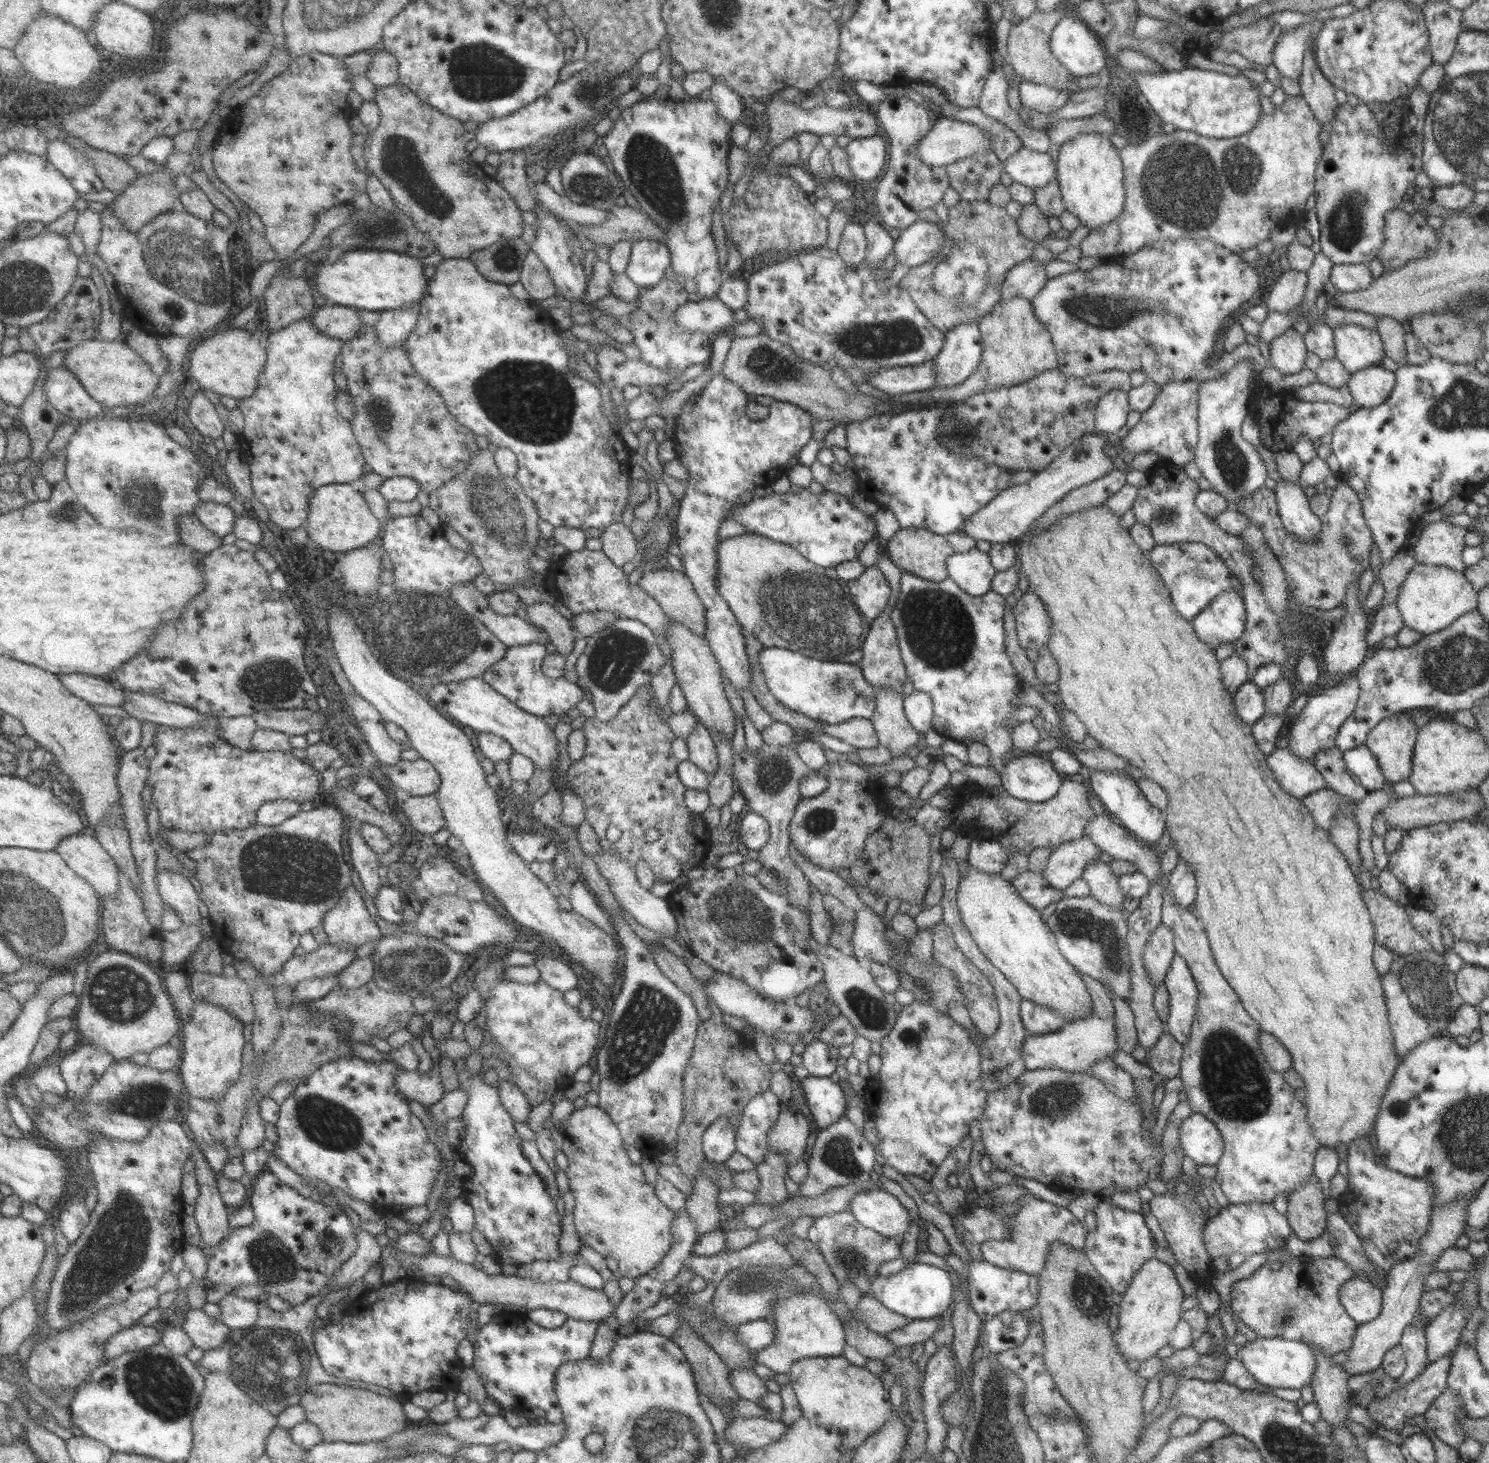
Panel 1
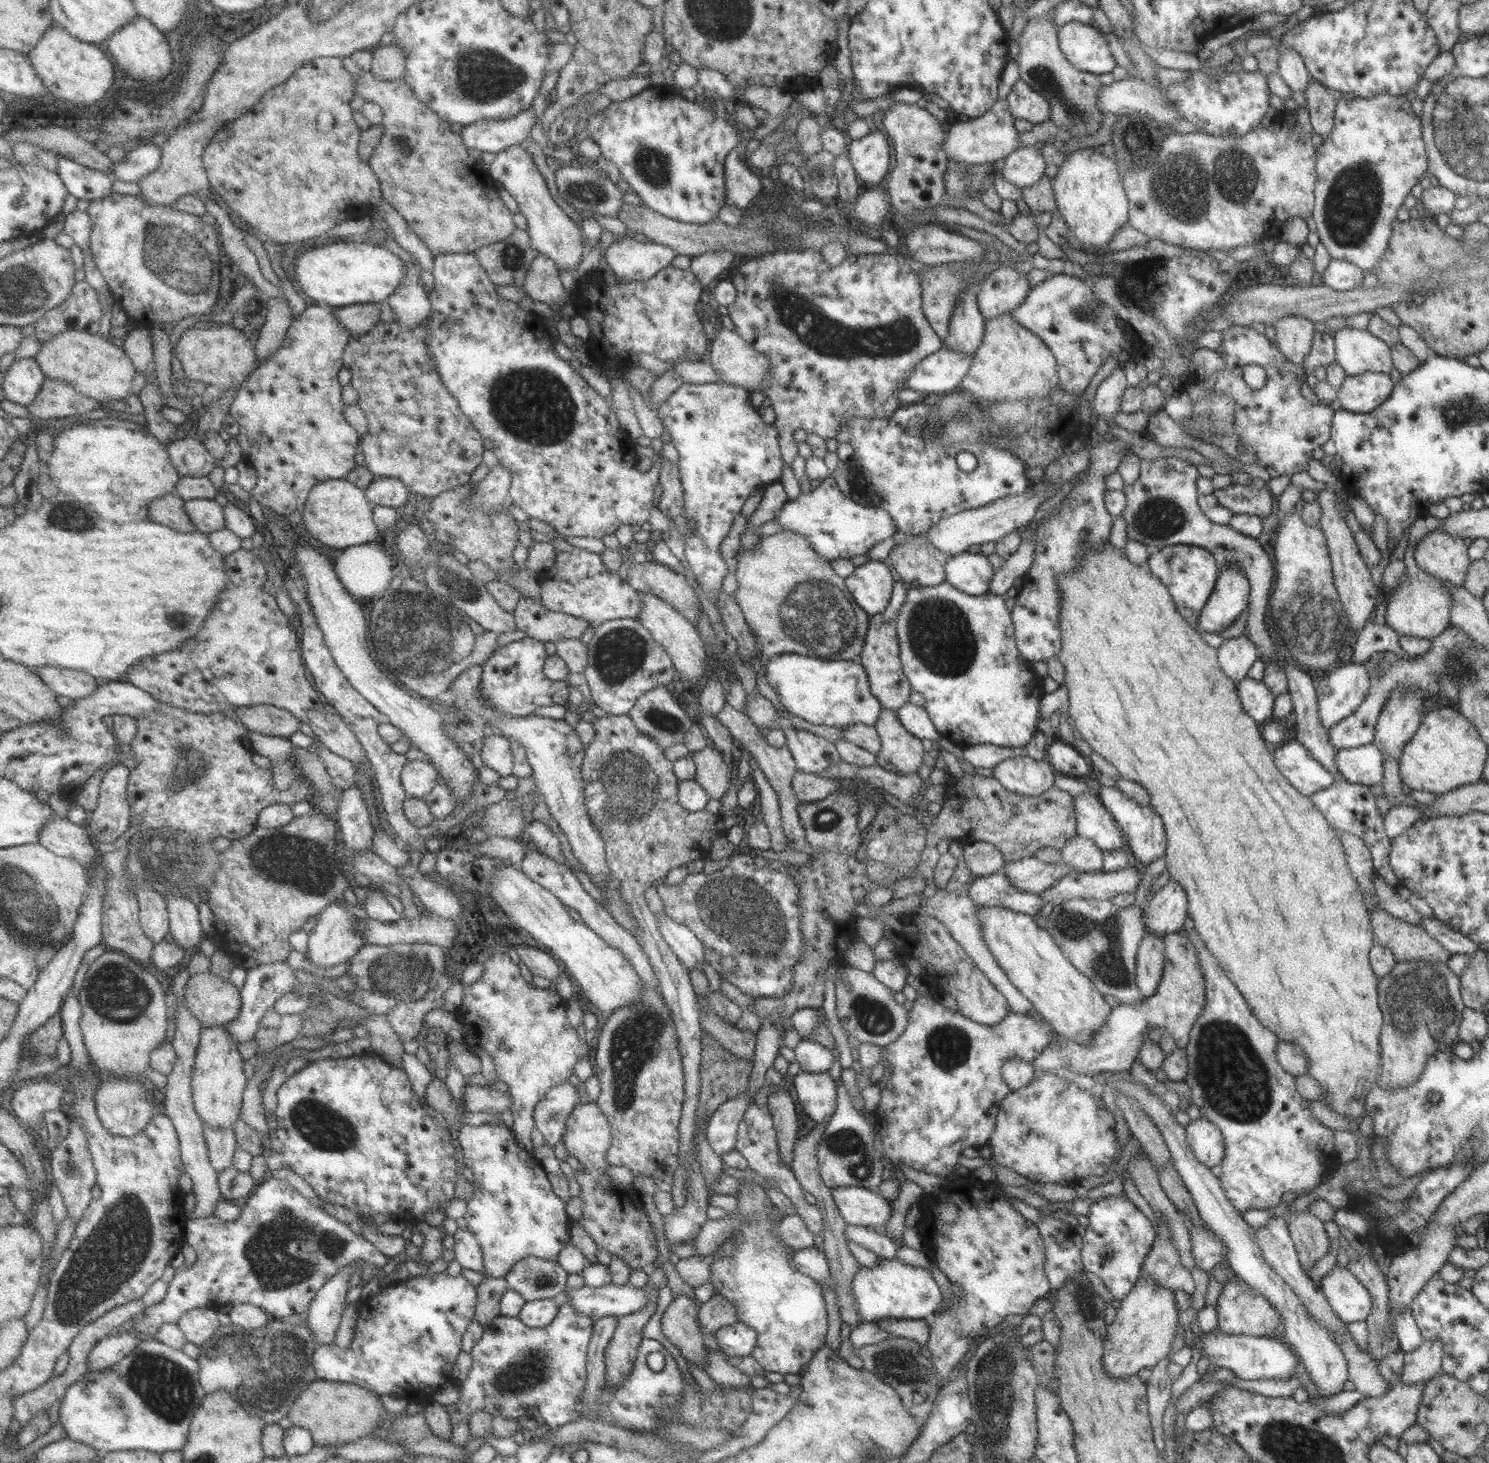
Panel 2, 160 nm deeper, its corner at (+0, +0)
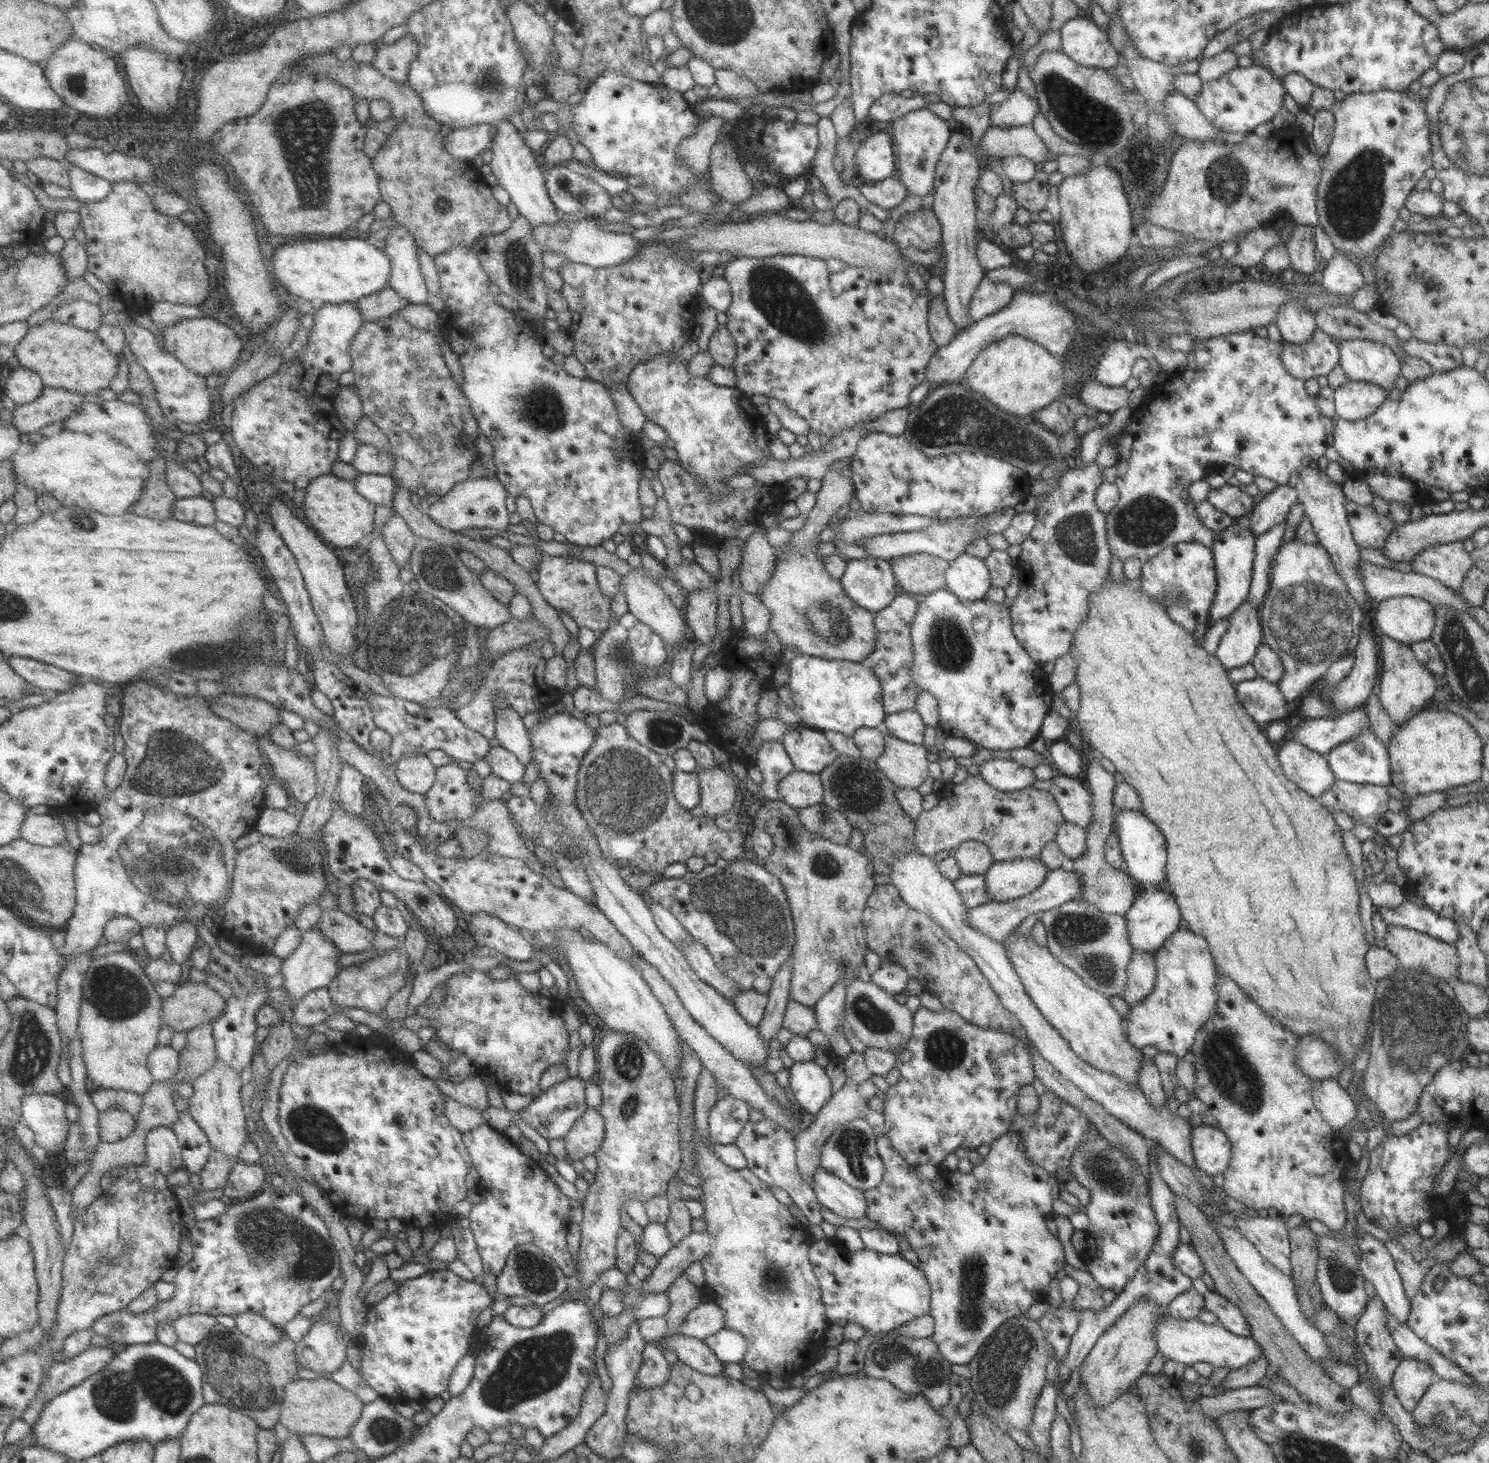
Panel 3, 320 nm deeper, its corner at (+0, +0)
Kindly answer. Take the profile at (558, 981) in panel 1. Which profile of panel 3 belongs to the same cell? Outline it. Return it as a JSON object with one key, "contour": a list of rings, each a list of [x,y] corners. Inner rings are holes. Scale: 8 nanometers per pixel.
{"contour":[[[478,913],[469,918],[467,926],[480,946],[493,948],[510,959],[529,960],[532,953],[529,938],[520,929],[509,928],[500,918]]]}

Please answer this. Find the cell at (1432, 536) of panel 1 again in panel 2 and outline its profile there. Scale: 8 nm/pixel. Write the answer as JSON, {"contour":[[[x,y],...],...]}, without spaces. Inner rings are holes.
{"contour":[[[1440,530],[1425,534],[1414,548],[1415,565],[1435,578],[1462,585],[1470,561],[1462,538],[1451,538]]]}

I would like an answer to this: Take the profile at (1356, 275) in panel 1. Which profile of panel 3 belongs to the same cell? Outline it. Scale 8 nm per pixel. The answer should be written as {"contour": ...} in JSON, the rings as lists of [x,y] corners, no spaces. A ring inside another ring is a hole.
{"contour":[[[1335,254],[1325,262],[1316,280],[1323,292],[1339,297],[1353,296],[1364,285],[1360,269],[1343,254]]]}

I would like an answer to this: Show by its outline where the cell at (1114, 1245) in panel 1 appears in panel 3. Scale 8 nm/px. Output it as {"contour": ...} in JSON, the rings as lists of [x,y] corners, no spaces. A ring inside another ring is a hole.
{"contour":[[[1085,1133],[1076,1144],[1076,1149],[1070,1156],[1070,1174],[1088,1190],[1090,1201],[1082,1208],[1088,1217],[1089,1226],[1086,1229],[1088,1249],[1078,1256],[1085,1265],[1097,1286],[1103,1290],[1112,1290],[1117,1294],[1125,1288],[1125,1284],[1133,1277],[1139,1266],[1147,1259],[1157,1240],[1159,1227],[1150,1205],[1150,1194],[1146,1178],[1134,1167],[1134,1162],[1119,1148],[1113,1146],[1099,1133]]]}

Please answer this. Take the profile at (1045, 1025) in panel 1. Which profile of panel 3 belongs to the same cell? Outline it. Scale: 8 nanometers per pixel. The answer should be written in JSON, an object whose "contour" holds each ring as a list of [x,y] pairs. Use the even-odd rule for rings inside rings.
{"contour":[[[919,1005],[911,1015],[912,1034],[905,1049],[896,1053],[894,1067],[900,1072],[899,1081],[889,1085],[882,1098],[883,1134],[910,1165],[929,1163],[940,1168],[945,1156],[957,1148],[976,1149],[1007,1132],[1017,1111],[1017,1093],[1021,1086],[1032,1082],[1034,1074],[1027,1047],[1011,1034],[979,1028],[945,1008],[935,1012]]]}

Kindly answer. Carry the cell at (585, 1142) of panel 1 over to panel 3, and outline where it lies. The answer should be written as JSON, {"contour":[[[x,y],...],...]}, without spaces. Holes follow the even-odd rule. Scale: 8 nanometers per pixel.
{"contour":[[[586,1107],[585,1112],[577,1118],[569,1132],[565,1134],[566,1152],[569,1160],[579,1160],[587,1154],[594,1154],[604,1137],[604,1122],[597,1108]]]}

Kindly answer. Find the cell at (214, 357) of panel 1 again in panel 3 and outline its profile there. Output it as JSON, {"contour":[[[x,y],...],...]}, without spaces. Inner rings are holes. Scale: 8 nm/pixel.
{"contour":[[[187,318],[160,331],[164,337],[164,347],[171,354],[176,355],[191,370],[209,376],[228,376],[239,363],[239,356],[243,350],[241,338],[235,335],[227,324],[217,322],[215,318]]]}

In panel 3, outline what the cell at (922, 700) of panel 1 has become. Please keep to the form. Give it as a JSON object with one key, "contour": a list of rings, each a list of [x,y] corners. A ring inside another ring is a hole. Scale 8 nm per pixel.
{"contour":[[[902,710],[893,714],[887,714],[881,722],[881,729],[886,729],[888,734],[897,740],[902,740],[909,744],[919,746],[923,744],[923,729],[924,722],[921,720],[919,713],[916,710]]]}

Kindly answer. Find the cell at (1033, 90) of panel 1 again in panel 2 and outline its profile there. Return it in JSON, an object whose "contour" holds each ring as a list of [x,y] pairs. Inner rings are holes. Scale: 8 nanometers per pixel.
{"contour":[[[1022,81],[1013,84],[1005,101],[1006,109],[1013,118],[1022,118],[1032,124],[1046,122],[1049,118],[1045,99]]]}

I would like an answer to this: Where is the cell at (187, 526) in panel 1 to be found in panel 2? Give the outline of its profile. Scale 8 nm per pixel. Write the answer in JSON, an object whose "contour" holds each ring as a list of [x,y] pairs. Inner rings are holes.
{"contour":[[[177,494],[156,498],[149,505],[149,516],[153,522],[161,522],[165,526],[172,526],[183,532],[193,532],[198,529],[188,515],[186,501]]]}

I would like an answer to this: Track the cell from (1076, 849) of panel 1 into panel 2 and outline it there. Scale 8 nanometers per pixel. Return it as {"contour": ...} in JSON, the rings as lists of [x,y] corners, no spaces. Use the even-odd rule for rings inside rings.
{"contour":[[[1034,856],[1004,863],[1001,872],[1019,891],[1040,894],[1071,868],[1062,860],[1059,864],[1047,864]]]}

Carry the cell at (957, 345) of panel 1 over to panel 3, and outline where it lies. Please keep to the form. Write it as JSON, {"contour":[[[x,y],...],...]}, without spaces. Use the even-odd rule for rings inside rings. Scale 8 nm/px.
{"contour":[[[953,129],[935,167],[931,209],[940,222],[942,232],[940,249],[944,253],[944,274],[941,280],[944,283],[944,291],[941,298],[956,332],[973,324],[969,318],[969,299],[985,274],[985,269],[977,260],[975,250],[979,241],[978,229],[975,226],[974,203],[974,188],[977,186],[978,176],[979,165],[969,146],[968,136],[962,131]]]}

